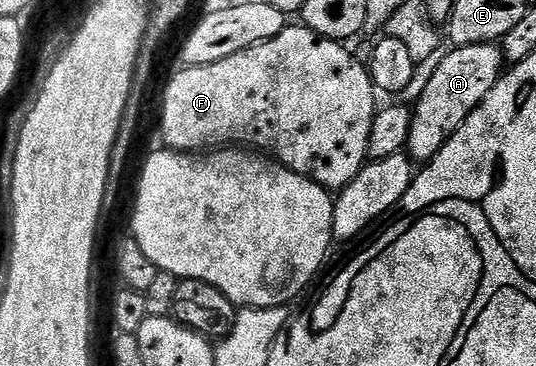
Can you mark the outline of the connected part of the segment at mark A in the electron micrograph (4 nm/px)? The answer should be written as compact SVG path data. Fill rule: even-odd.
M498 44L460 45L450 51L452 53L444 52L434 62L435 70L424 83L419 102L413 105L406 152L415 163L434 159L437 151L441 151L443 144L459 130L467 116L483 102L485 95L493 91L505 72L503 50Z

